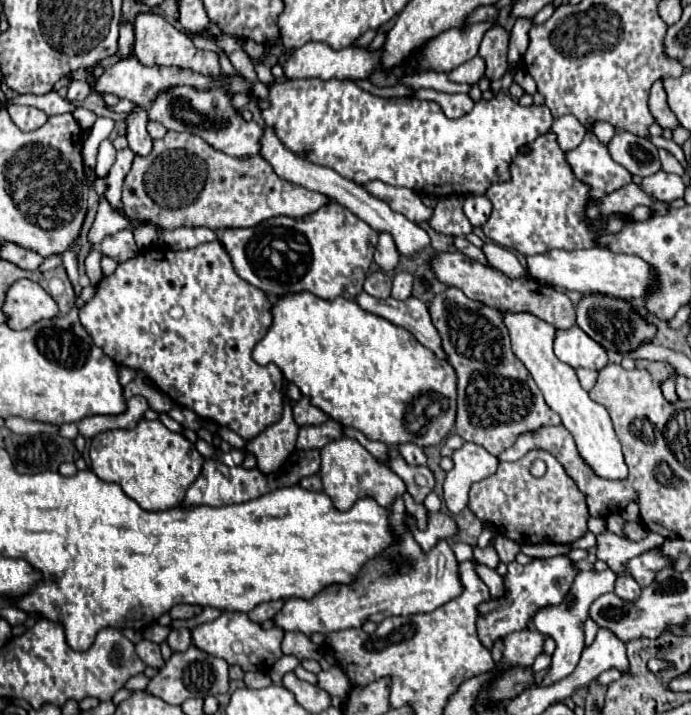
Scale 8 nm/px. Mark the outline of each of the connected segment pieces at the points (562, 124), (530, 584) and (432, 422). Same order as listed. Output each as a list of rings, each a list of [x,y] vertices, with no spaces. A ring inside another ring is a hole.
[[[563,115],[563,117],[555,119],[551,131],[557,135],[559,147],[567,153],[567,151],[579,147],[579,143],[583,141],[583,137],[587,133],[587,127],[573,115]]]
[[[563,555],[553,557],[553,559],[533,559],[527,565],[511,561],[507,567],[509,567],[509,571],[503,577],[503,591],[507,591],[507,595],[503,595],[499,599],[489,599],[489,601],[497,601],[497,607],[489,605],[487,613],[479,613],[479,617],[477,617],[479,639],[481,639],[483,647],[487,647],[489,651],[493,649],[493,643],[497,639],[505,639],[513,631],[529,629],[535,611],[563,603],[567,587],[571,587],[573,579],[577,575],[577,569]]]
[[[309,291],[287,293],[275,299],[271,305],[273,325],[267,335],[255,345],[255,361],[259,365],[277,365],[283,377],[297,385],[301,395],[311,399],[311,405],[343,423],[345,427],[359,429],[367,439],[387,445],[415,443],[429,447],[441,443],[455,423],[455,397],[457,379],[449,363],[435,359],[407,329],[393,325],[391,321],[367,313],[355,299],[337,297],[325,301]]]

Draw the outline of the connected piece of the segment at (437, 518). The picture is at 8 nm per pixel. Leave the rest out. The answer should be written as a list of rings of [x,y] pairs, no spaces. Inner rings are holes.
[[[431,513],[429,515],[429,525],[427,525],[425,531],[419,531],[415,527],[415,521],[409,519],[409,517],[407,517],[407,525],[411,527],[413,537],[423,547],[423,551],[429,551],[439,539],[447,539],[447,537],[451,537],[457,531],[453,519],[443,515],[443,513]]]

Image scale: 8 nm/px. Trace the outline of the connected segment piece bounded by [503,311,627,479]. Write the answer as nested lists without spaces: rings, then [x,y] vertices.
[[[503,311],[503,323],[509,331],[513,353],[521,359],[521,363],[527,367],[527,371],[535,379],[547,405],[561,417],[561,423],[565,425],[565,429],[575,437],[579,455],[585,459],[585,463],[599,477],[607,477],[607,479],[627,477],[627,465],[623,461],[621,443],[613,431],[607,409],[603,405],[595,403],[589,397],[589,393],[579,385],[575,369],[571,365],[559,361],[557,355],[553,353],[555,327],[551,327],[549,323],[545,323],[543,319],[535,317],[529,311],[519,311],[519,313]]]

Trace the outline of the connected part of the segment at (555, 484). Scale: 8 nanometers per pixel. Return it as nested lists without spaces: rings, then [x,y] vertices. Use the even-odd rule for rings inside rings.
[[[534,449],[526,453],[517,461],[499,461],[497,471],[493,477],[487,477],[479,483],[475,483],[469,491],[469,509],[477,515],[479,521],[491,523],[501,535],[509,539],[517,539],[519,545],[523,543],[571,543],[587,533],[587,503],[583,499],[583,493],[571,483],[567,473],[563,471],[563,465],[546,451]],[[535,459],[543,459],[547,465],[547,471],[543,477],[533,477],[529,469]]]

